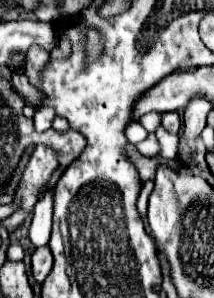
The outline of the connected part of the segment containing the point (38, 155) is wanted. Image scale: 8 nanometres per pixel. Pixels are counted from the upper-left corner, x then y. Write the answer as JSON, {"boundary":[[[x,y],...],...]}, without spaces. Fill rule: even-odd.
{"boundary":[[[36,146],[24,174],[20,180],[20,188],[16,190],[16,200],[20,202],[20,208],[32,210],[36,200],[38,200],[38,190],[52,172],[58,168],[58,152],[52,150],[50,146]]]}

